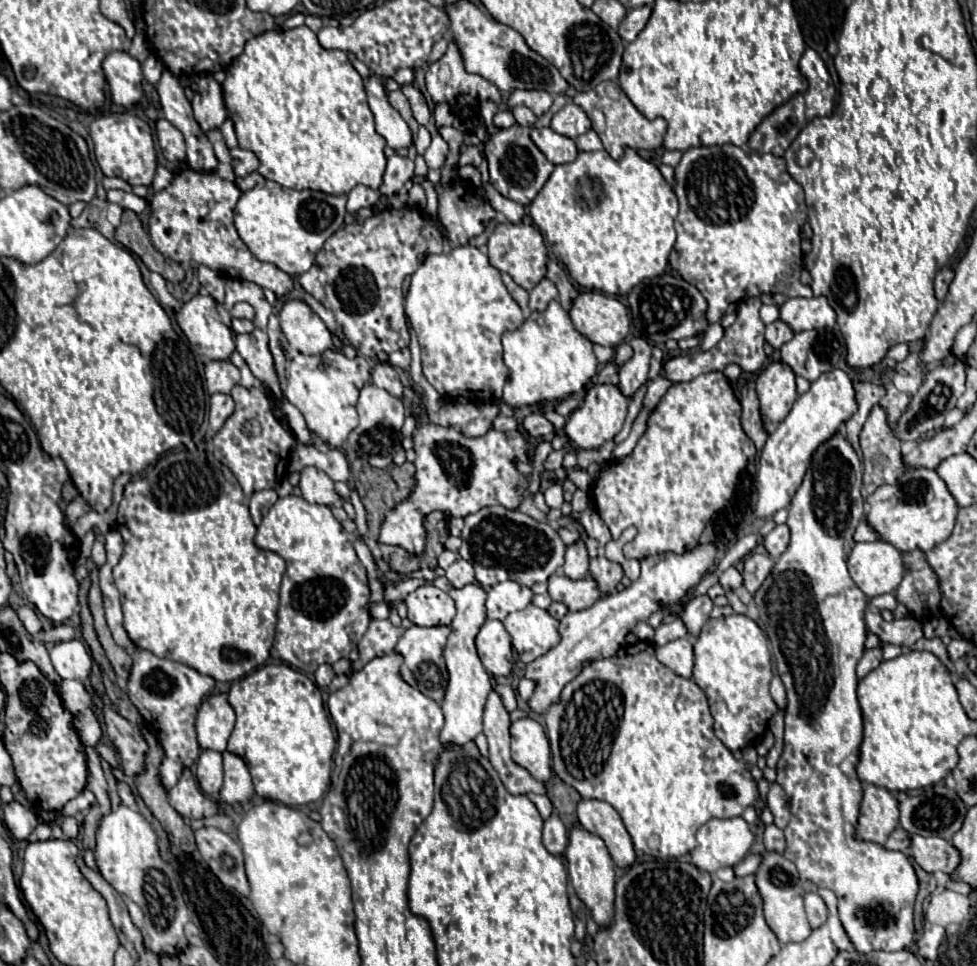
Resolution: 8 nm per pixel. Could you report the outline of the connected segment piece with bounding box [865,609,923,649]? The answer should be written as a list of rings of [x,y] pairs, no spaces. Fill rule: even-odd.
[[[867,611],[865,615],[867,629],[875,635],[879,635],[881,643],[891,643],[899,647],[913,647],[917,639],[923,637],[921,623],[915,617],[903,617],[903,619],[893,619],[893,621],[883,621],[879,611]]]

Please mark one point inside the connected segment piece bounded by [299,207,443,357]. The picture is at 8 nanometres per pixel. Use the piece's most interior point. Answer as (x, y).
(358, 274)

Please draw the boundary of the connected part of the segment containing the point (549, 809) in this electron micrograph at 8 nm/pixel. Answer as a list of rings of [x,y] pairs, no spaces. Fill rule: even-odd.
[[[529,793],[527,797],[535,803],[535,807],[537,807],[537,811],[541,813],[543,819],[547,819],[547,817],[553,813],[553,805],[551,805],[551,801],[549,801],[547,795],[535,795],[535,793]]]

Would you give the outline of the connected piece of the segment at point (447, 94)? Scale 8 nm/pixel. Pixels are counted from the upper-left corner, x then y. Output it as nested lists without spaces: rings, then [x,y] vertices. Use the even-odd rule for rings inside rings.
[[[449,39],[447,53],[439,61],[429,65],[425,79],[427,79],[427,91],[431,93],[433,101],[435,103],[449,103],[453,109],[461,109],[465,105],[473,105],[479,99],[493,99],[495,103],[499,103],[499,99],[501,99],[501,93],[499,93],[499,89],[493,83],[483,79],[481,75],[471,75],[471,73],[465,71],[463,55],[461,55],[459,47],[455,47],[453,39]]]

